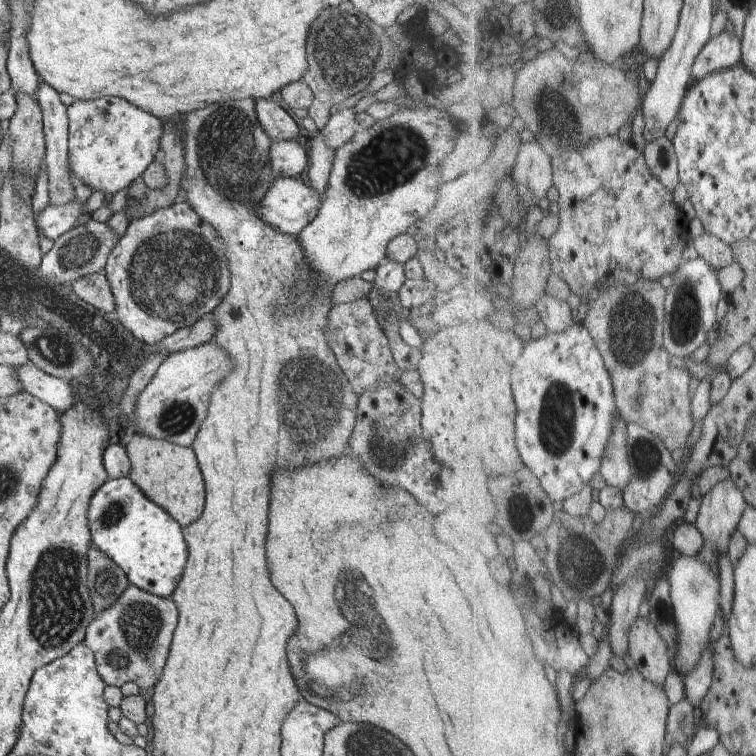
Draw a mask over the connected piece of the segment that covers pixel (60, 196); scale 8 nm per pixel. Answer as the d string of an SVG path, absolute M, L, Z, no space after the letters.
M41 77L39 88L34 94L38 106L40 106L43 132L45 135L45 159L48 162L49 196L51 205L66 205L75 199L75 186L77 181L70 174L69 168L69 121L67 107L60 102L59 93L51 88Z

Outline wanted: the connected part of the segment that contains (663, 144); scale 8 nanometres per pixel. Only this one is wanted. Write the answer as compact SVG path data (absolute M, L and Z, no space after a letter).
M664 137L648 142L645 152L656 176L672 190L676 190L682 178L680 178L680 158L678 158L675 139Z

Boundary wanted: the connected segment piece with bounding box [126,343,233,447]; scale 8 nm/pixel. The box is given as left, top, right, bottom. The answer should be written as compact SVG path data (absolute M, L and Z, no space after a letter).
M204 343L202 346L195 346L184 349L168 355L159 366L159 369L152 377L151 381L142 390L136 404L136 412L132 416L132 420L128 420L136 424L138 433L146 433L155 439L161 439L182 447L192 446L198 428L202 424L202 420L206 418L208 412L208 404L210 404L210 394L216 388L214 384L218 384L222 378L233 368L231 358L227 352L222 352L222 348L218 348L218 344Z

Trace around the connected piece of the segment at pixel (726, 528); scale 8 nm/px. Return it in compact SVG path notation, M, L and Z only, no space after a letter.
M730 479L716 485L703 498L702 508L698 517L697 525L706 535L707 543L703 551L698 555L706 564L712 565L716 572L722 576L722 561L725 555L731 551L733 536L739 531L745 512L751 505L744 490L736 481Z

